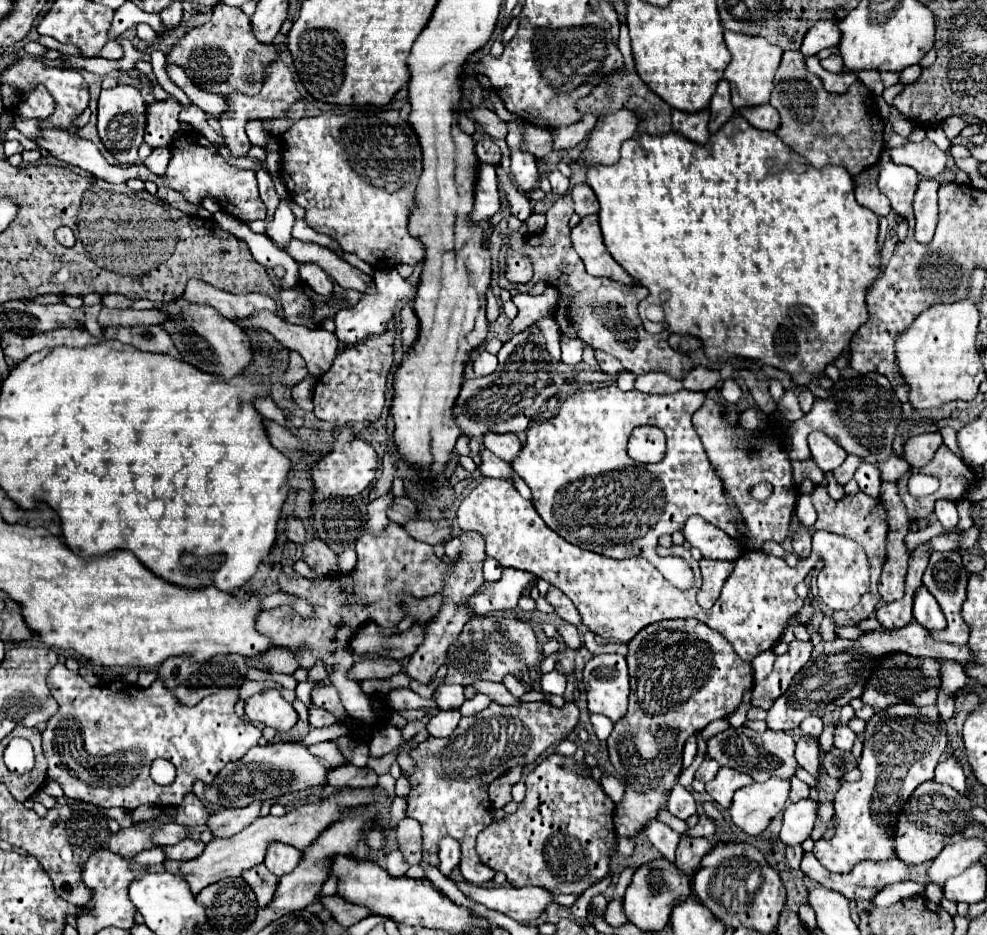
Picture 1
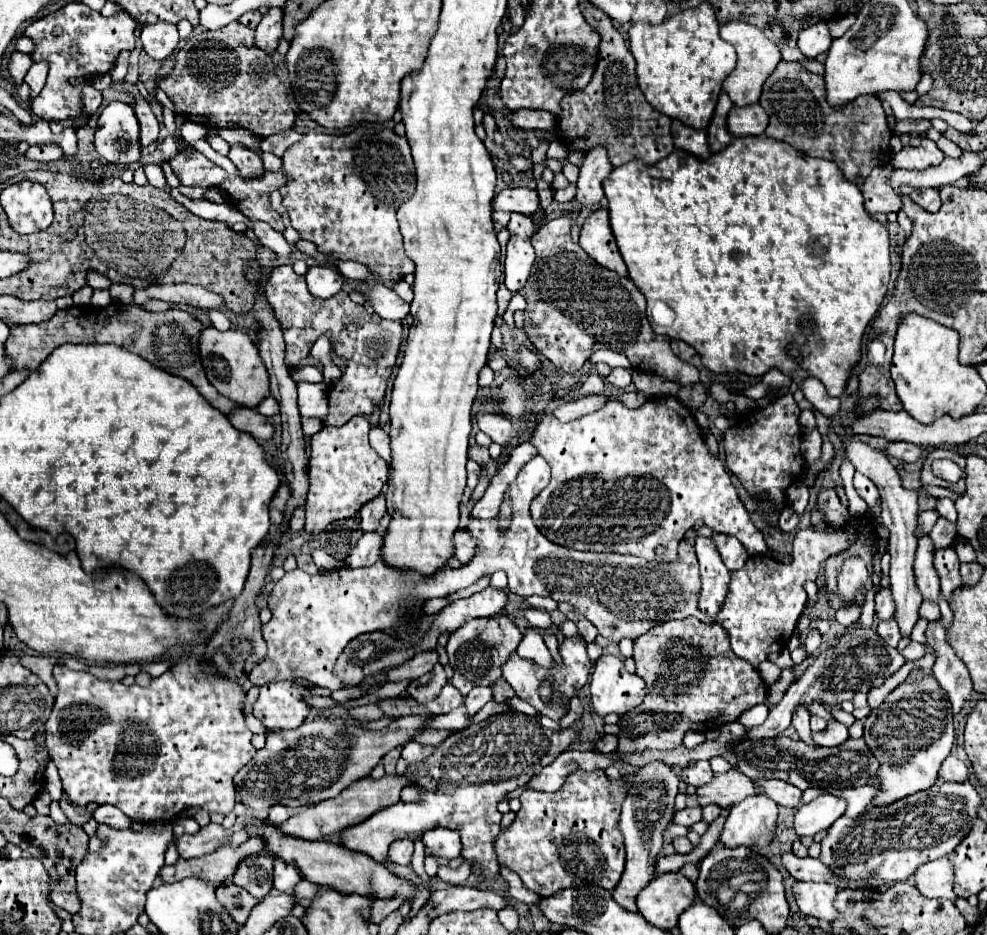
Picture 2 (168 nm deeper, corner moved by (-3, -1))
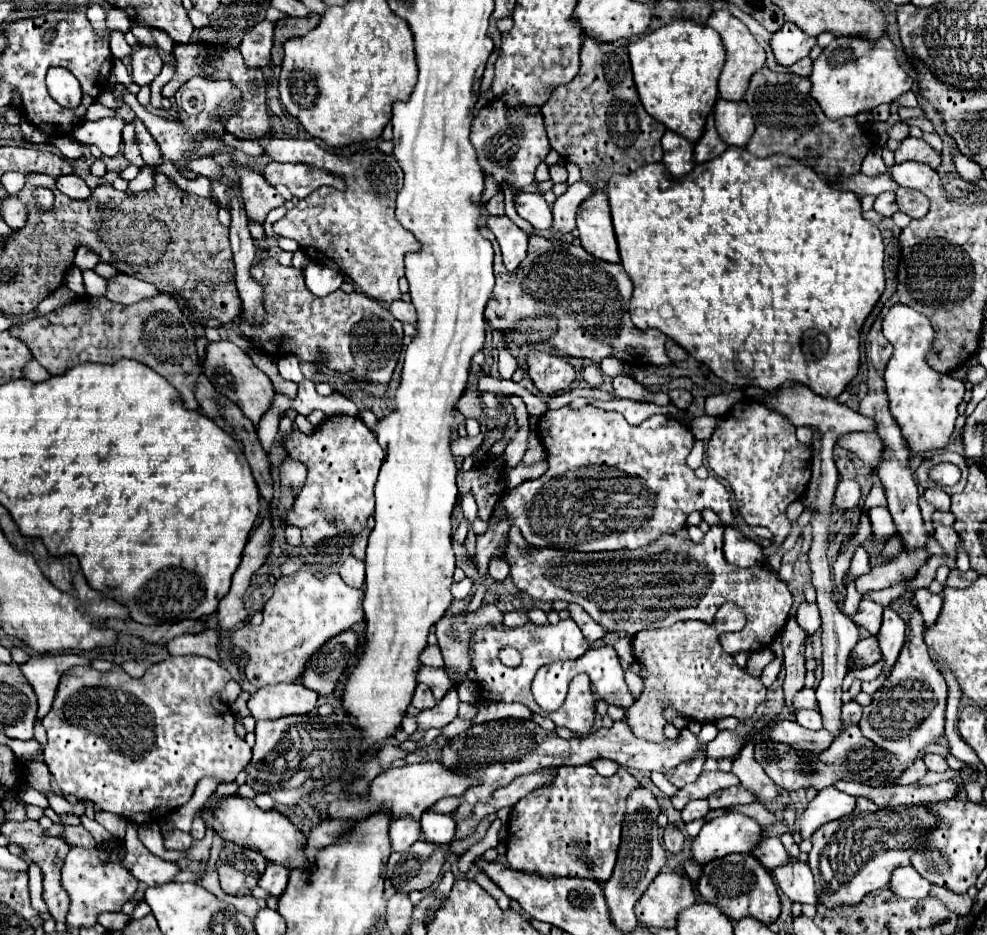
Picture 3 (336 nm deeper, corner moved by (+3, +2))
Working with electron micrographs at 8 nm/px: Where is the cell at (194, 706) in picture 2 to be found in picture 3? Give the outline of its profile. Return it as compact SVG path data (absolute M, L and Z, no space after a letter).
M184 655L184 657L168 657L166 661L158 663L158 665L152 665L146 675L142 679L134 679L130 677L120 665L112 667L110 671L96 671L92 667L72 667L68 669L64 675L62 675L62 681L58 685L58 691L56 691L56 699L54 699L54 705L50 709L50 713L42 719L42 725L48 733L48 743L46 743L46 749L44 749L44 763L48 765L50 773L54 775L56 779L56 787L64 793L64 795L76 795L78 799L90 799L98 809L102 811L110 811L110 813L116 813L132 823L138 823L138 825L152 825L166 819L166 815L178 807L182 807L184 803L190 801L192 793L194 793L194 787L196 783L204 777L204 775L214 775L218 777L222 783L228 783L228 781L234 781L236 775L240 773L240 769L244 765L248 765L250 757L252 757L252 749L246 745L244 739L240 739L234 731L234 715L230 711L230 707L226 703L220 701L220 691L222 687L230 681L230 673L216 661L210 661L206 657L192 657L192 655Z

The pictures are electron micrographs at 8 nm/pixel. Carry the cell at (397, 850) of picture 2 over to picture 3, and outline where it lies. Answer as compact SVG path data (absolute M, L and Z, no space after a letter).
M394 819L390 825L390 839L394 851L406 851L412 843L420 839L420 821L416 819Z

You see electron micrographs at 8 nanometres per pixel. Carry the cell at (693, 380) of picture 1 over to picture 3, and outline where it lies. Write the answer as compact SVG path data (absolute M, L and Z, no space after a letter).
M674 389L674 391L668 391L668 397L670 397L670 403L676 405L678 409L688 409L690 403L692 403L692 395L684 389Z

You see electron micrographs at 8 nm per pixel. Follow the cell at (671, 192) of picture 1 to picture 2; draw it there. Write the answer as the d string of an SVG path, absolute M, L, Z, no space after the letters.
M748 136L732 138L730 146L712 154L706 162L702 158L696 158L694 154L690 156L684 150L674 150L670 156L666 156L662 162L656 162L654 166L646 166L644 162L626 162L612 170L612 174L602 182L602 188L604 196L608 198L612 234L628 266L628 276L646 296L647 318L656 335L688 342L702 356L702 364L716 374L742 372L748 376L764 376L770 368L778 368L796 382L802 382L810 376L818 378L826 386L830 396L840 396L844 392L850 370L860 360L864 330L878 312L888 290L890 252L886 226L882 226L864 210L864 200L858 186L846 180L838 166L834 166L834 162L802 156L786 142L778 142L768 136Z

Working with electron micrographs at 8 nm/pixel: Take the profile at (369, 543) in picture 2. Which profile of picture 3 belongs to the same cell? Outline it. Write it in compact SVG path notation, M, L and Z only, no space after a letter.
M350 555L340 567L340 577L350 587L360 587L362 589L362 585L364 585L364 561L358 561Z

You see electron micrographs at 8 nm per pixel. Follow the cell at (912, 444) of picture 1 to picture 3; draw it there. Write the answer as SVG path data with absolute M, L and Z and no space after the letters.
M864 431L862 433L848 433L848 435L842 435L836 443L842 449L848 449L848 451L856 453L870 469L876 467L876 463L882 457L882 449L884 449L882 439L874 431L868 431L868 433L864 433Z

